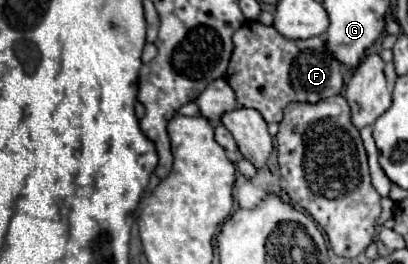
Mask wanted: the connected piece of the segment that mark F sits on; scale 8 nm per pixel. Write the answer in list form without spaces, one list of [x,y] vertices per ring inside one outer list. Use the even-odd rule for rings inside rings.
[[[246,21],[240,29],[236,29],[232,41],[234,51],[226,71],[226,81],[236,93],[236,101],[244,107],[258,109],[268,123],[280,121],[288,103],[318,103],[326,97],[338,95],[342,89],[342,65],[326,53],[322,37],[288,41],[274,27],[266,27],[258,21]]]

